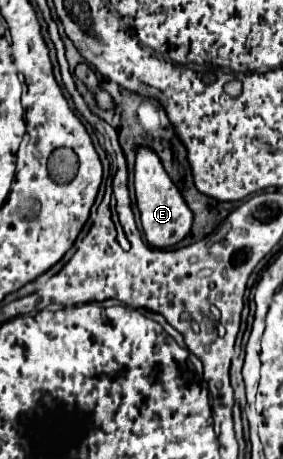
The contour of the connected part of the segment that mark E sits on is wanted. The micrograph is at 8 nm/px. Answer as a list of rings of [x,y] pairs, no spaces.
[[[136,146],[134,154],[136,154],[134,188],[136,188],[136,204],[138,204],[138,210],[140,210],[140,216],[142,216],[144,236],[156,248],[174,246],[190,232],[194,214],[186,206],[180,190],[174,186],[174,182],[166,174],[158,154],[154,154],[152,148],[148,148],[148,146]]]

